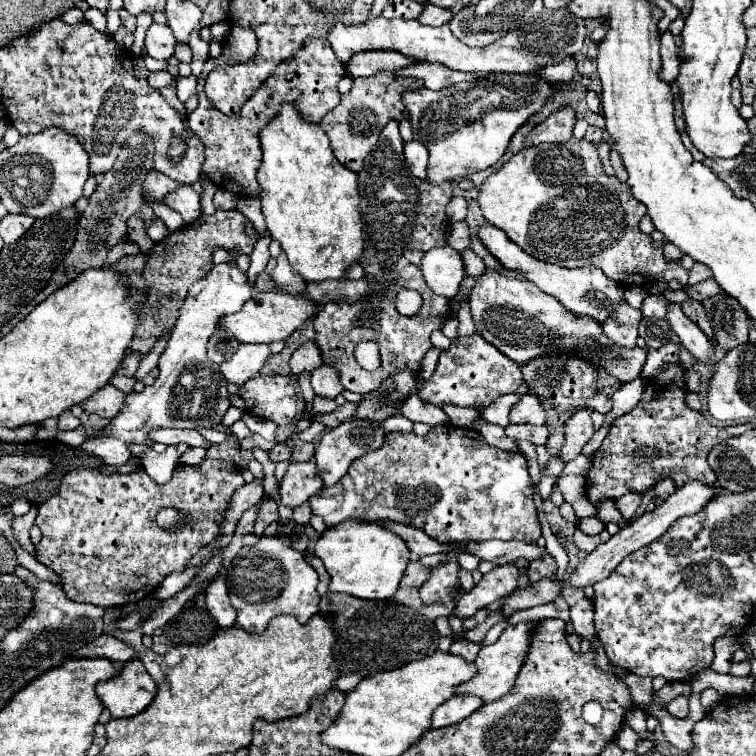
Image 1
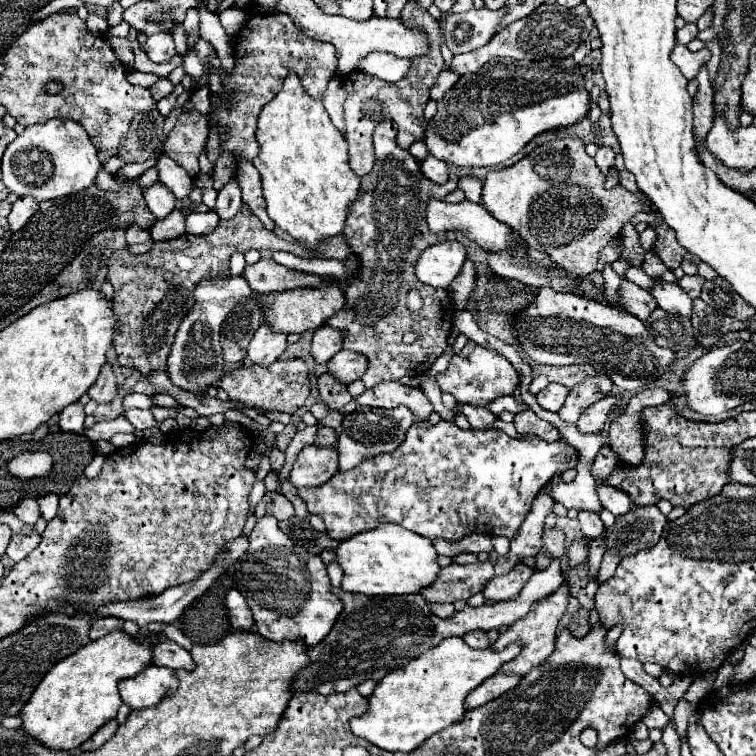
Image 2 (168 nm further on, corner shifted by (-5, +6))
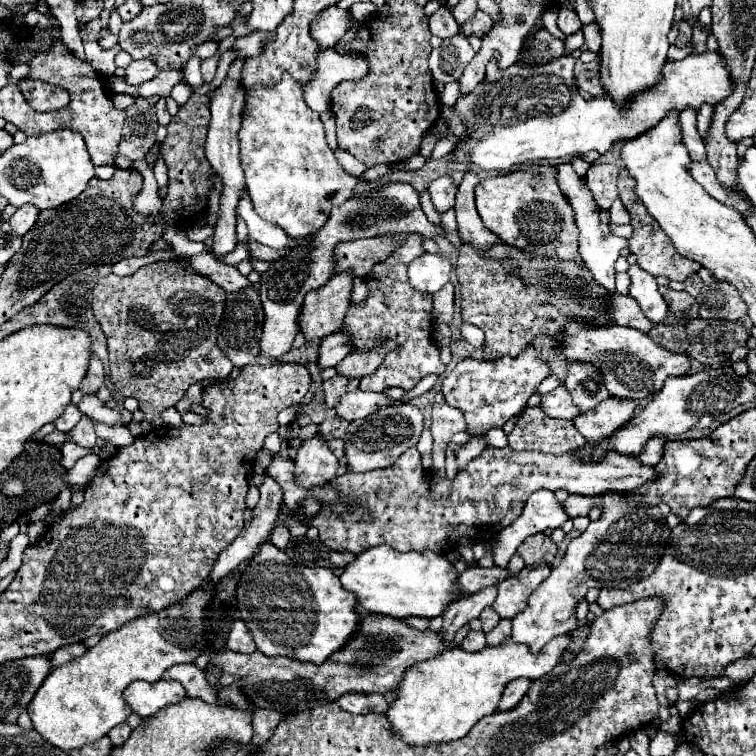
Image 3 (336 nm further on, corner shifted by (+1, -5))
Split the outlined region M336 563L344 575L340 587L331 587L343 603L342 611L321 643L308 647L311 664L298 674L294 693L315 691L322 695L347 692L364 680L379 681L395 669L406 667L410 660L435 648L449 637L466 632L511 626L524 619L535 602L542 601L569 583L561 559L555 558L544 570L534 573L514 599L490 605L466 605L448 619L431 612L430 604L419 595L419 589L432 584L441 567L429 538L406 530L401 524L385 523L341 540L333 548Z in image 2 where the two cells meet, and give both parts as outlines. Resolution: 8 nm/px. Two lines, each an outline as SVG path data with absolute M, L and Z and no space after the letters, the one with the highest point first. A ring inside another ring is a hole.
M396 523L380 524L373 530L356 533L346 540L339 541L333 550L336 563L344 572L339 588L351 593L366 594L366 596L401 596L419 593L419 589L434 583L435 577L441 570L437 562L439 554L436 553L429 538L419 536Z
M555 558L544 570L534 573L514 599L494 602L490 605L471 607L466 605L448 619L431 612L430 604L416 594L401 596L366 596L331 587L343 603L342 611L330 632L321 643L308 647L311 664L298 674L293 685L294 693L315 691L322 695L347 692L364 680L379 681L395 669L406 667L410 660L435 648L449 637L461 637L466 632L511 626L524 619L535 602L542 601L569 583L568 573L562 570L561 559Z

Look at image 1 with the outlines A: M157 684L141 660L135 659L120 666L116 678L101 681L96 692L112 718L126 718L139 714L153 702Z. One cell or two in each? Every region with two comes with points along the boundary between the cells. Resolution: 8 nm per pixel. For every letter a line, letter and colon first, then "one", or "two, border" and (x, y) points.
A: one

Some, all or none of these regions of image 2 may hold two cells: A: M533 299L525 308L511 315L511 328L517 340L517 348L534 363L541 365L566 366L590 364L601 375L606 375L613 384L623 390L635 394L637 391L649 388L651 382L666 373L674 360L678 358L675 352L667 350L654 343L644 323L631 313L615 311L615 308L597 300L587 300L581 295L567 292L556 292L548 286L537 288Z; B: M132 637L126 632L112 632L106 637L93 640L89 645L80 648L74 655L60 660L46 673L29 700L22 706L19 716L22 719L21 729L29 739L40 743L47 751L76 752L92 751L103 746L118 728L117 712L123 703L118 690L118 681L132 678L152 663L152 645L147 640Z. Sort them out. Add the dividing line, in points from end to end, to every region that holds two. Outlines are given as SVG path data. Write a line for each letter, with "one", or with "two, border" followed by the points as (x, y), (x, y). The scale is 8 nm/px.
A: one
B: two, border (114, 718), (109, 718), (81, 745), (80, 749)

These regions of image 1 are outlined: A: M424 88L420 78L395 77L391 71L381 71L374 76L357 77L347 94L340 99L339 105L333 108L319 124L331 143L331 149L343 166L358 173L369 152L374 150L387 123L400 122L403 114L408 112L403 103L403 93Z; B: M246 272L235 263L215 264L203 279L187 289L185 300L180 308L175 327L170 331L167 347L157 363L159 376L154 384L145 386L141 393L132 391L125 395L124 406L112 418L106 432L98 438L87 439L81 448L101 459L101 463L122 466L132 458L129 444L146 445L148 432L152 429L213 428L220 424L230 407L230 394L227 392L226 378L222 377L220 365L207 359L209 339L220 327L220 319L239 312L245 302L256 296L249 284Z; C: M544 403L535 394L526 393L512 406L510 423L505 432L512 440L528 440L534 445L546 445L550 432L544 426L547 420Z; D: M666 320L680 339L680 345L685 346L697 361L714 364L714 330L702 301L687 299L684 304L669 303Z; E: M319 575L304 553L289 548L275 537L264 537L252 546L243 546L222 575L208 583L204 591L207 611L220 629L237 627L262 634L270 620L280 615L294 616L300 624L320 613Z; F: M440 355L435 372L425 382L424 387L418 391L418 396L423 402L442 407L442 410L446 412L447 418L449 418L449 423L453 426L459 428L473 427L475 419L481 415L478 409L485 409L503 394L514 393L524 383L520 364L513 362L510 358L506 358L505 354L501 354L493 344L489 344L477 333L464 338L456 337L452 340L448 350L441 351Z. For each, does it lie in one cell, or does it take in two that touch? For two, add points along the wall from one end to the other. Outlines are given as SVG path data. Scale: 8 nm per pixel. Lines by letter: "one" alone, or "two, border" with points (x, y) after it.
A: one
B: one
C: two, border (509, 423), (526, 423), (542, 425)
D: two, border (680, 304), (681, 310), (712, 341)
E: two, border (223, 574), (230, 604), (236, 612), (236, 624)
F: two, border (441, 406), (452, 403), (477, 409)

